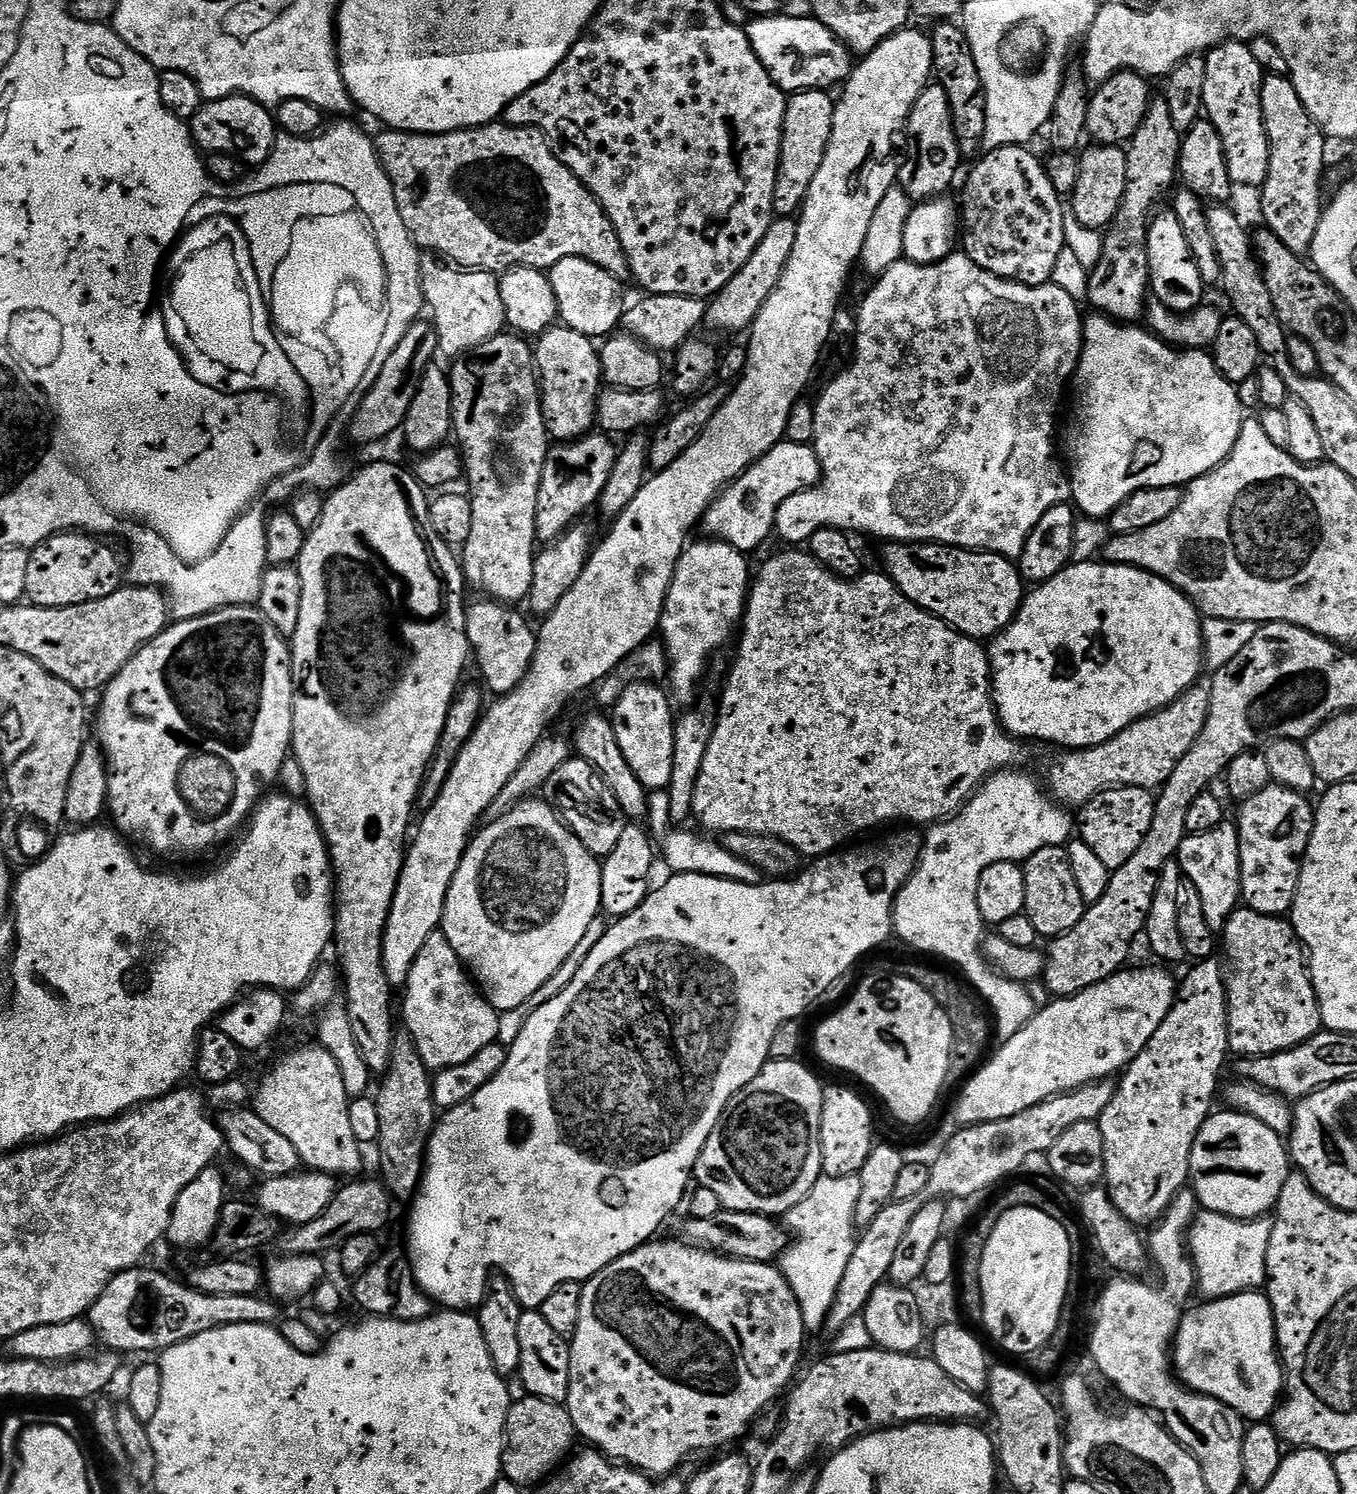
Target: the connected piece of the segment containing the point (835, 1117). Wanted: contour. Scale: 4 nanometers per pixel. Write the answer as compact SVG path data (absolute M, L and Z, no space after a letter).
M825 1087L822 1102L822 1118L820 1119L820 1145L822 1146L823 1175L826 1176L854 1176L860 1173L866 1158L872 1153L872 1112L868 1104L852 1088Z

